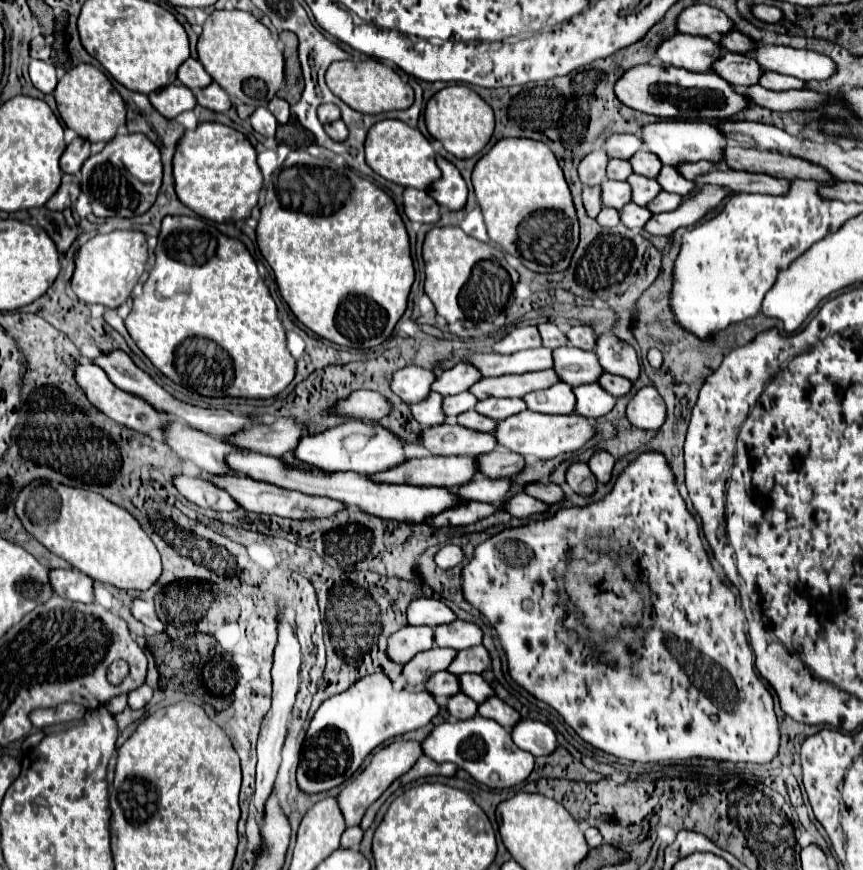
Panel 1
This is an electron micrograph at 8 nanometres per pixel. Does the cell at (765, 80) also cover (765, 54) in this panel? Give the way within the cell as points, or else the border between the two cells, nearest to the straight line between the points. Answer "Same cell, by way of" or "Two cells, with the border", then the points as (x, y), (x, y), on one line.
Two cells, with the border (765, 71), (783, 73), (784, 75), (797, 77), (798, 79), (807, 82)

